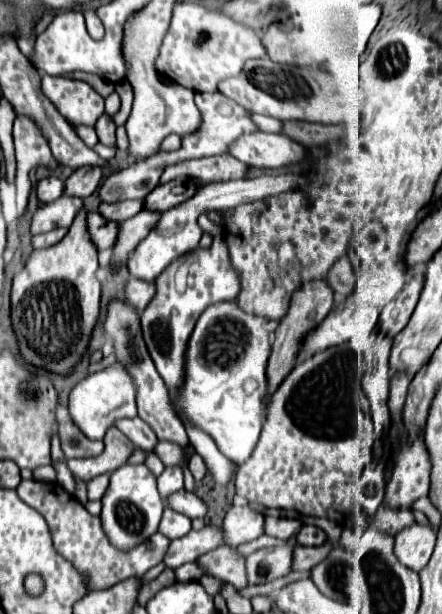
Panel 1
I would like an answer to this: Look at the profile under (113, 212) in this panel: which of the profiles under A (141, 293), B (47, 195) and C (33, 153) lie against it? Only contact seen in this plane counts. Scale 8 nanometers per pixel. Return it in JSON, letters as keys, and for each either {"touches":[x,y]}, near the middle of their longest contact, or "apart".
{"A":"apart","B":"apart","C":"apart"}

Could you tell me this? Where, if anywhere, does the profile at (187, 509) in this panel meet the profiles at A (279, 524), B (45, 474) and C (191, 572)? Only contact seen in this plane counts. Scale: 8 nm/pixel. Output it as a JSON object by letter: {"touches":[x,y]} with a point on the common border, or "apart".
{"A":"apart","B":"apart","C":"apart"}

